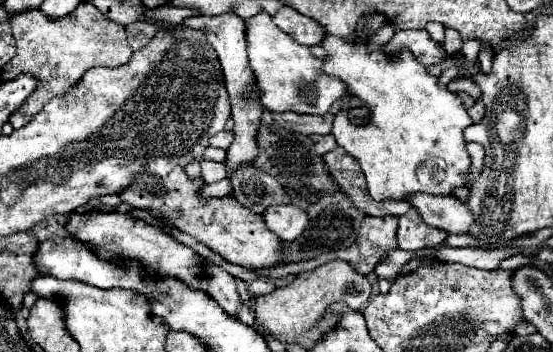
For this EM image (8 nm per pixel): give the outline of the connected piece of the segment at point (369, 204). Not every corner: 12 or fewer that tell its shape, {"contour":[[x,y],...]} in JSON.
{"contour":[[343,147],[325,153],[331,179],[365,215],[395,215],[411,205],[375,201],[367,193],[359,161]]}

